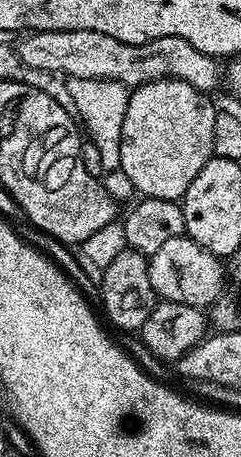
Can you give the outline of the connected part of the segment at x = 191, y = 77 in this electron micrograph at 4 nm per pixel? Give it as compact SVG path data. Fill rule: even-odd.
M39 30L31 33L16 49L20 62L28 68L62 73L67 79L83 77L84 80L116 81L127 88L143 86L156 80L175 78L192 84L192 88L211 92L223 81L224 70L219 59L192 48L180 36L160 36L144 44L124 44L116 36L87 30Z

